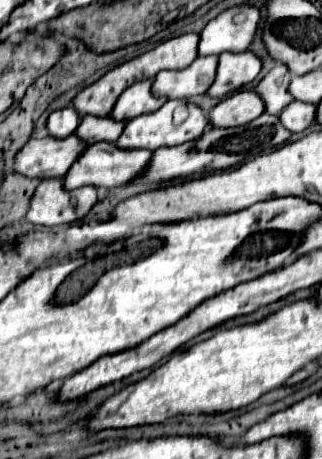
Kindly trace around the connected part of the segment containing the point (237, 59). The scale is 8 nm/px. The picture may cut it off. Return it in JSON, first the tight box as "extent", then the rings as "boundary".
{"extent":[207,50,261,98],"boundary":[[[245,50],[239,54],[231,54],[231,52],[223,52],[219,56],[219,66],[217,66],[217,76],[215,82],[209,86],[207,94],[213,98],[221,98],[237,88],[241,88],[243,84],[249,84],[255,80],[255,76],[261,70],[261,60]]]}

